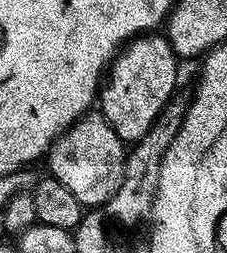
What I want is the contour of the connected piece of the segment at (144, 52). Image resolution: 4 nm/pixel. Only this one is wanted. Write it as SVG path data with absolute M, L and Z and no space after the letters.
M158 32L141 34L123 45L110 64L108 79L98 94L98 108L126 144L136 143L177 91L178 58L167 37Z

